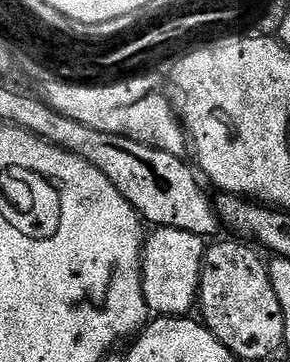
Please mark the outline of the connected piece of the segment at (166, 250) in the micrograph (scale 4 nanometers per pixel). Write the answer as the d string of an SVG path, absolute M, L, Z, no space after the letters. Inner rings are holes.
M170 227L156 228L146 238L141 256L141 284L145 303L157 317L185 317L198 306L197 291L201 287L201 266L207 243L195 233Z

